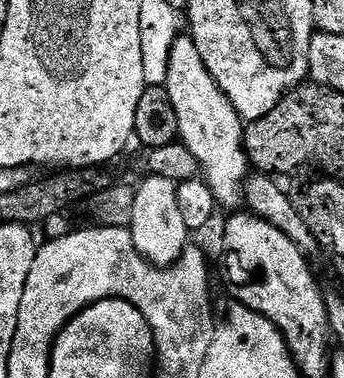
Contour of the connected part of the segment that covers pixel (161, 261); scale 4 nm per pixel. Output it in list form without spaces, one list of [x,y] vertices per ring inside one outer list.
[[[152,175],[136,186],[133,194],[129,234],[135,239],[135,247],[152,265],[174,265],[191,241],[191,230],[183,223],[183,211],[179,211],[178,182]]]

